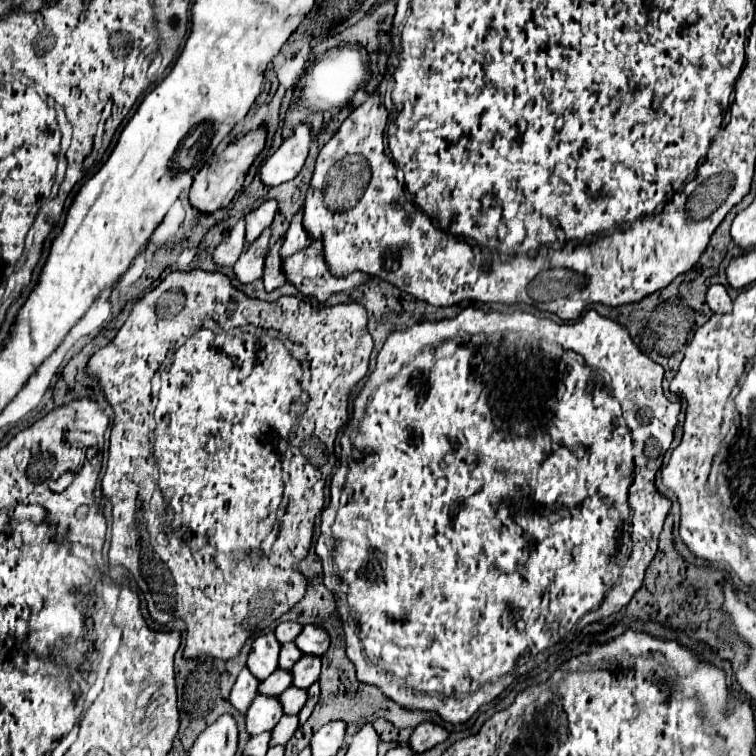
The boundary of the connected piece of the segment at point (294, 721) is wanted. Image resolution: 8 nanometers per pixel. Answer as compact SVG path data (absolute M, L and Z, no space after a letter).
M284 715L282 721L278 721L278 725L272 729L270 747L274 747L274 745L286 745L288 739L294 735L296 727L298 727L298 717L296 715Z

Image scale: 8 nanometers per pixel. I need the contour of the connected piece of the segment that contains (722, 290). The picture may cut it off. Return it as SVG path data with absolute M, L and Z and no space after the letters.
M712 285L706 293L706 303L712 313L724 315L732 309L732 299L728 297L728 289L724 285Z

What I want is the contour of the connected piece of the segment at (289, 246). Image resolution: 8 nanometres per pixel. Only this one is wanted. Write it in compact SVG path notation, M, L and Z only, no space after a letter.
M296 213L290 227L288 227L288 233L284 235L284 241L282 241L282 247L280 247L280 257L286 259L286 257L292 257L294 253L306 249L310 245L310 237L306 235L304 227L302 227L302 213Z

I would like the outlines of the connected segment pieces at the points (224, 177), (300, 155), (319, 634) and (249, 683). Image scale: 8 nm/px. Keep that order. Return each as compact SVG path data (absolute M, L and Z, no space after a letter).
M258 127L256 131L250 131L242 141L228 145L220 155L212 157L196 175L190 187L190 205L198 211L198 213L214 213L216 209L224 209L234 195L238 193L238 189L242 187L246 173L252 165L252 161L258 157L258 153L264 149L266 145L266 129Z
M296 125L294 133L288 139L284 139L278 151L264 161L260 169L262 183L266 187L276 187L280 183L294 179L308 157L308 145L310 145L310 127Z
M306 625L300 631L300 635L294 639L294 645L298 645L298 649L302 649L302 655L320 657L324 651L328 651L330 639L322 627Z
M242 669L230 691L230 705L238 713L244 713L248 709L250 701L256 697L256 687L258 687L258 679L248 669Z

